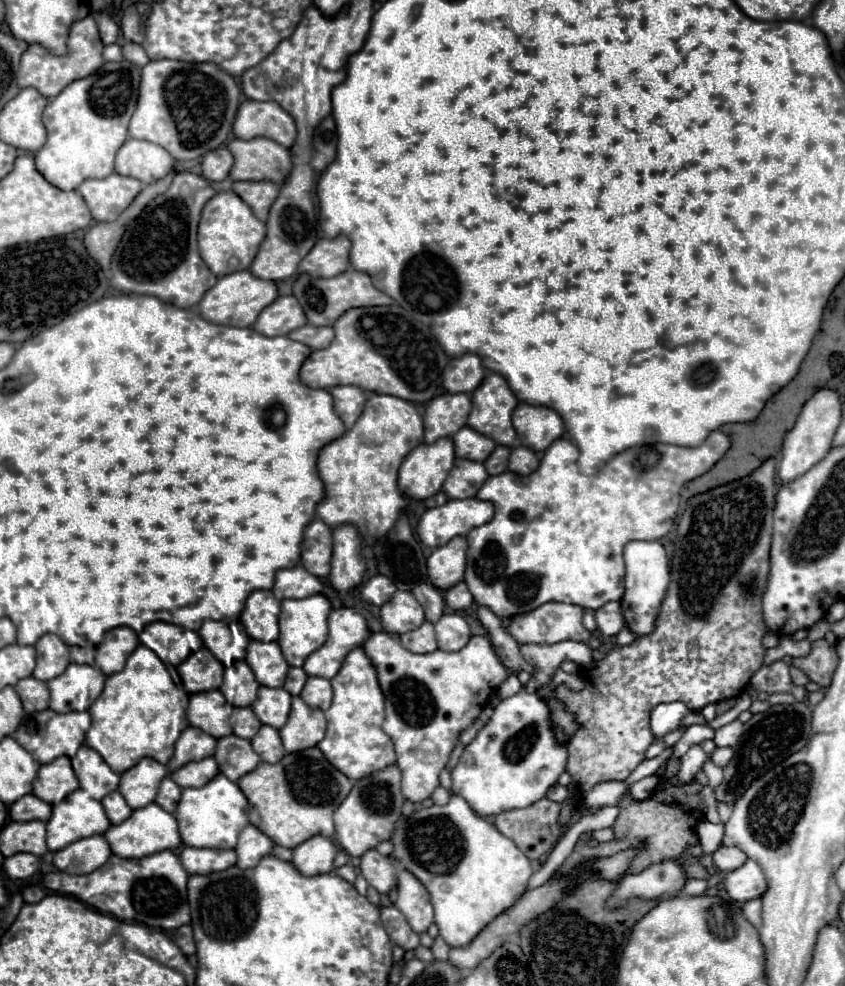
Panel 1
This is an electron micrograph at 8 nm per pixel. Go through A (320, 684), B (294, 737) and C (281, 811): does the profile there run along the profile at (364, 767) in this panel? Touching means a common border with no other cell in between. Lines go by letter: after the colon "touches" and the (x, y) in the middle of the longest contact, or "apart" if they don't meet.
A: touches (332, 695)
B: touches (326, 727)
C: touches (333, 765)

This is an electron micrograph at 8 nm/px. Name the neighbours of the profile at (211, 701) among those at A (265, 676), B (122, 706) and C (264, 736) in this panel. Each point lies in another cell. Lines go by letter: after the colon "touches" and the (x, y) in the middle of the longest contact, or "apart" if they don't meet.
A: apart
B: touches (186, 710)
C: apart

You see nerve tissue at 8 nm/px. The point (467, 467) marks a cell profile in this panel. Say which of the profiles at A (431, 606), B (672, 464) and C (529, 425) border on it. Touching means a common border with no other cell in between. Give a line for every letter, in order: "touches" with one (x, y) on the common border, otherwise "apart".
A: apart
B: touches (481, 486)
C: apart

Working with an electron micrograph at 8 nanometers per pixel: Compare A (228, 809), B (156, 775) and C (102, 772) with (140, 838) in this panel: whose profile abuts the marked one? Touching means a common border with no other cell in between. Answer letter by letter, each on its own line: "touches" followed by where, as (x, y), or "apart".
A: touches (178, 829)
B: touches (144, 805)
C: apart

